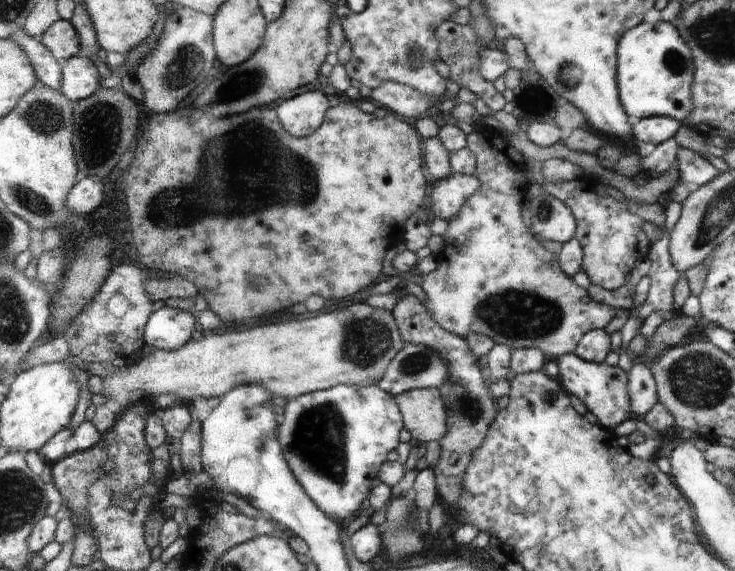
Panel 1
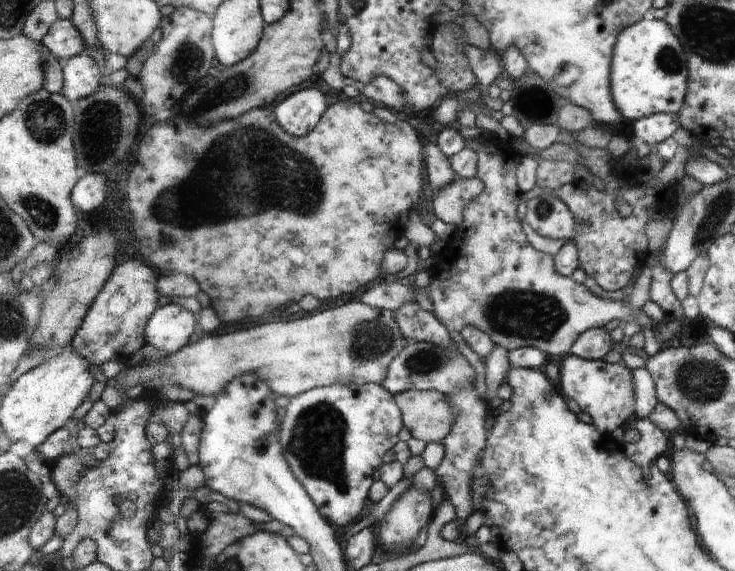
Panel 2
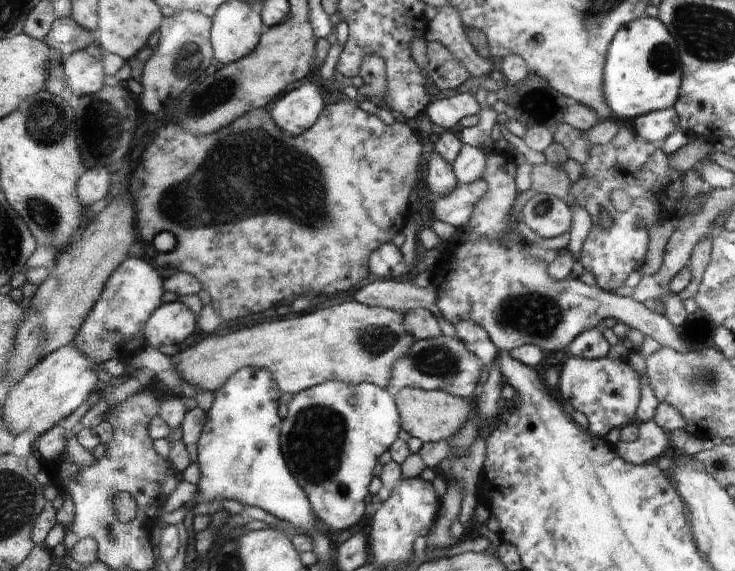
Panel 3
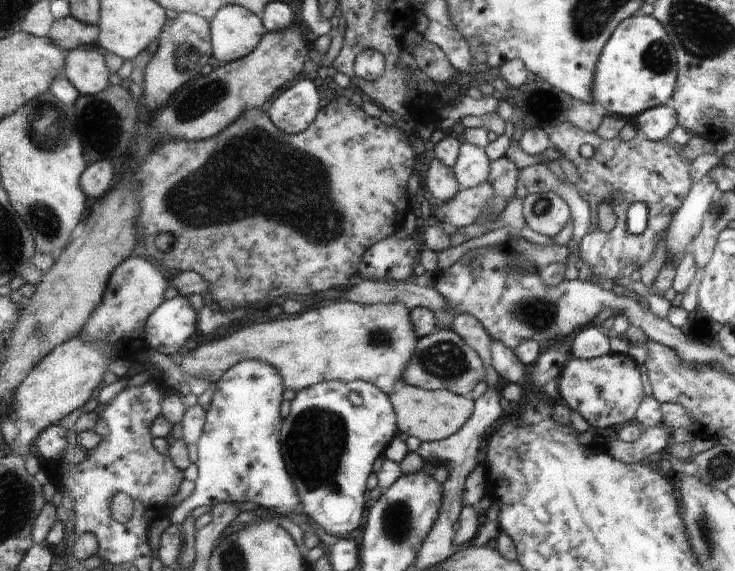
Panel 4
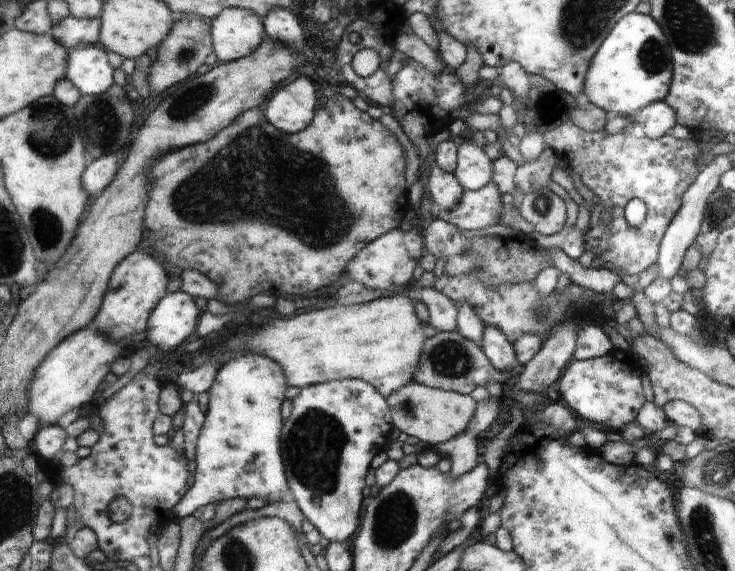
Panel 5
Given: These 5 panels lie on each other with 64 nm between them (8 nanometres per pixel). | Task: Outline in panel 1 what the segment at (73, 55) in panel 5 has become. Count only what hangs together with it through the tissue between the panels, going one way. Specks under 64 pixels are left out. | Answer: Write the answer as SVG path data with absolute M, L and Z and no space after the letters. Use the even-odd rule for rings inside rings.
M77 55L62 63L61 91L70 100L88 98L101 86L97 66L90 59Z

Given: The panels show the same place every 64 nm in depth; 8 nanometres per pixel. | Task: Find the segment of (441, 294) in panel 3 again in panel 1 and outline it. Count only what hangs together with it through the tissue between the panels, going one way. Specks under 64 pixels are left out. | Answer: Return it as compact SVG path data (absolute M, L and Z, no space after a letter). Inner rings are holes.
M468 131L467 133L467 147L475 154L476 156L476 170L473 172L473 175L478 178L478 180L480 181L480 186L478 187L478 190L468 199L466 199L464 201L464 206L461 207L460 212L456 215L453 216L453 219L451 221L448 221L448 230L446 232L445 237L443 238L445 240L445 246L444 249L442 251L440 251L438 253L438 255L436 255L436 261L437 261L437 266L436 269L429 272L429 273L424 273L424 274L420 274L420 286L422 287L422 290L424 290L424 294L426 297L426 302L425 302L425 307L427 308L427 311L432 315L432 318L439 323L440 328L443 328L446 332L449 333L454 333L455 335L461 336L461 337L465 337L466 335L468 335L469 333L480 333L481 335L487 336L488 338L491 338L495 344L499 344L499 345L510 345L513 350L514 349L521 349L521 348L528 348L528 347L536 347L539 349L542 349L542 352L545 352L548 356L551 356L552 359L556 360L559 356L568 354L568 353L574 353L574 349L578 346L578 343L580 342L581 336L584 336L584 334L586 334L586 332L588 332L588 330L590 330L590 328L595 328L595 329L604 329L604 326L606 326L606 324L608 324L608 322L610 322L610 320L612 320L612 311L615 312L615 316L616 316L616 310L614 310L614 308L612 307L608 307L608 306L602 306L602 304L596 304L596 302L594 302L594 300L590 300L590 298L588 298L588 296L586 296L586 291L584 290L584 288L580 288L580 286L578 286L578 284L574 284L574 282L572 282L572 278L570 278L570 275L567 275L566 272L564 272L563 270L558 270L558 261L556 260L556 258L554 258L554 254L550 254L550 252L548 252L548 250L546 250L546 248L542 248L542 246L540 246L540 244L538 244L538 242L536 242L536 240L534 240L534 238L532 238L532 234L530 234L530 232L528 232L528 228L526 228L526 226L524 226L524 222L522 222L522 214L520 214L520 210L522 210L522 202L524 202L524 190L522 190L522 188L526 188L526 186L528 186L528 181L526 180L526 176L524 175L523 171L520 170L520 164L524 164L524 160L514 160L514 158L512 158L512 156L510 156L510 154L506 154L506 150L510 150L510 146L508 146L508 144L506 144L506 142L504 142L504 140L502 140L502 138L494 138L494 134L478 134L478 132L475 131Z

